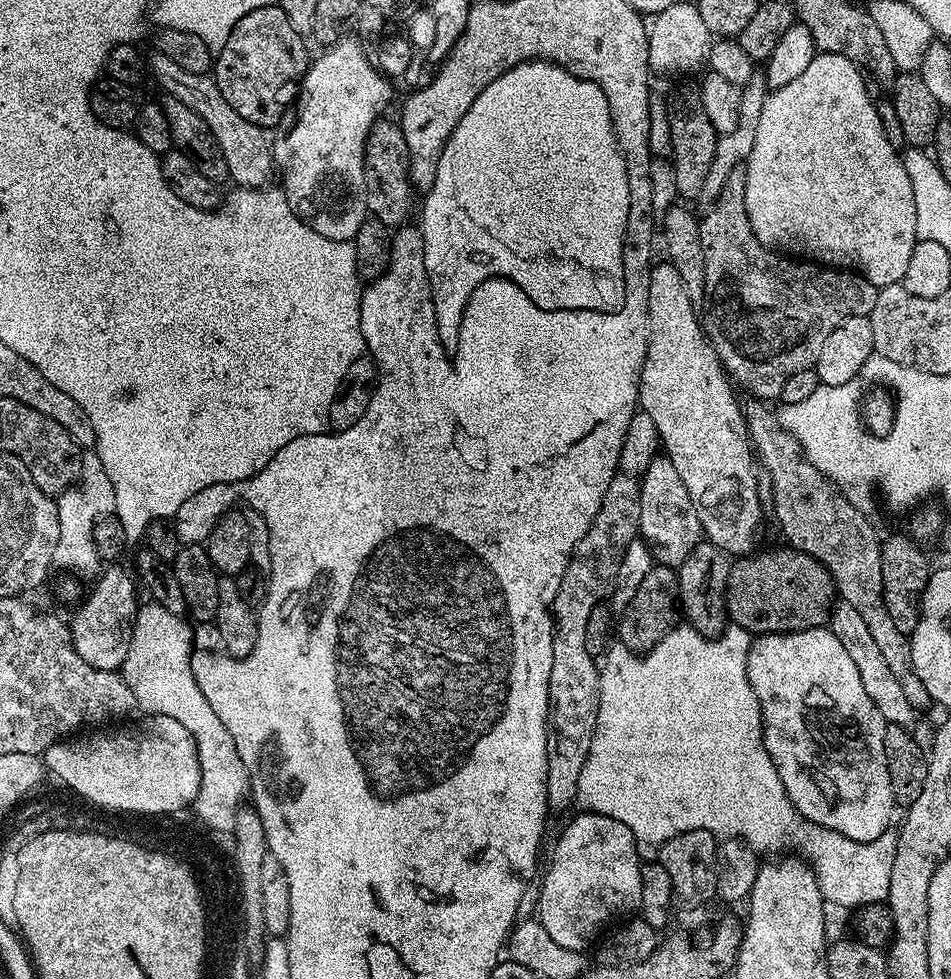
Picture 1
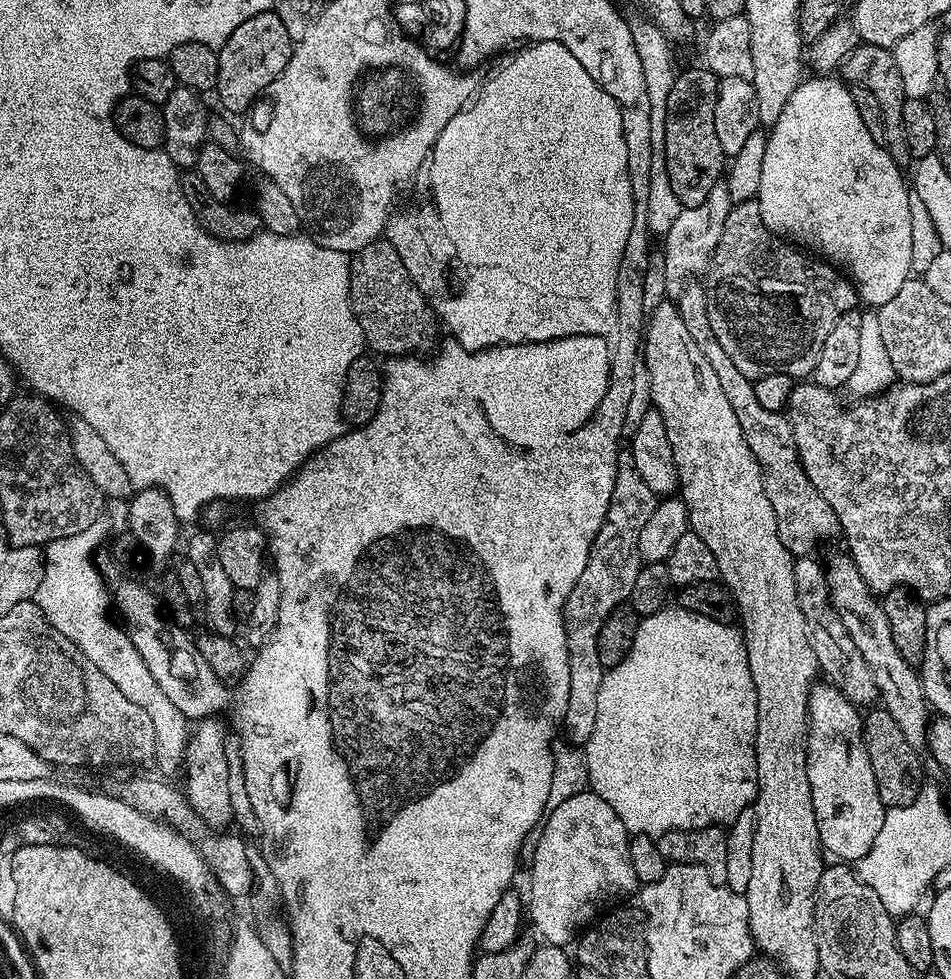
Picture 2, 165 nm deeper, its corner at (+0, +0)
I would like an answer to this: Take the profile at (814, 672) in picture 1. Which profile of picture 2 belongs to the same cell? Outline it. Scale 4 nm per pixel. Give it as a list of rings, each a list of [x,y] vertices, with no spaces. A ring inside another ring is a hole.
[[[827,682],[813,684],[808,699],[808,777],[821,849],[840,862],[860,860],[872,849],[874,838],[878,838],[886,809],[882,798],[878,798],[878,782],[874,782],[870,754],[866,754],[861,709],[849,702],[833,684]]]

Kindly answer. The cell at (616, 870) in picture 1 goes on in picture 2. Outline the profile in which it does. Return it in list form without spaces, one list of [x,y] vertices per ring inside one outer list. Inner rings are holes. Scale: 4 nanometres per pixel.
[[[585,790],[585,791],[582,791],[578,794],[575,794],[575,796],[573,796],[572,798],[567,799],[566,802],[564,802],[562,804],[562,806],[560,806],[559,808],[557,808],[553,812],[547,813],[546,819],[543,821],[543,824],[542,824],[541,838],[538,841],[538,846],[537,846],[537,849],[535,851],[533,864],[530,867],[530,873],[532,873],[532,901],[529,899],[527,901],[527,904],[526,904],[527,919],[529,921],[532,919],[532,924],[534,927],[536,927],[537,934],[541,936],[539,939],[541,941],[543,941],[543,943],[559,944],[561,946],[568,945],[567,943],[571,939],[572,939],[571,940],[571,942],[572,942],[577,937],[578,931],[576,932],[576,930],[578,928],[581,927],[580,929],[583,929],[585,926],[591,925],[593,923],[593,921],[595,921],[597,919],[598,913],[601,911],[601,909],[599,910],[600,903],[602,903],[603,900],[616,900],[619,898],[619,896],[628,896],[631,894],[632,891],[633,891],[632,892],[632,895],[633,895],[633,893],[635,893],[637,891],[638,881],[636,879],[636,875],[634,874],[634,866],[630,866],[630,846],[628,845],[629,839],[630,839],[630,834],[626,830],[626,826],[622,826],[622,818],[618,818],[618,814],[614,814],[614,810],[610,810],[610,805],[608,805],[608,803],[606,803],[606,802],[602,802],[602,798],[598,798],[598,794],[594,794],[593,792],[591,792],[591,790]]]

